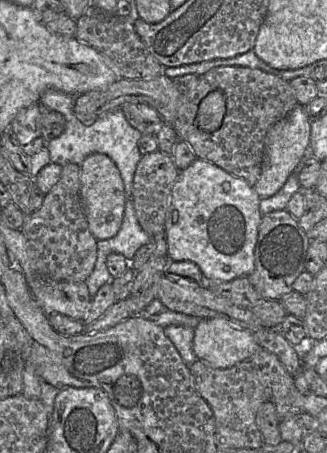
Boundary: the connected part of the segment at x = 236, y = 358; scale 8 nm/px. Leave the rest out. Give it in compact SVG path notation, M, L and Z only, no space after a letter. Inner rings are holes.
M223 318L201 319L194 329L194 354L212 368L233 367L248 360L260 348L252 331Z

